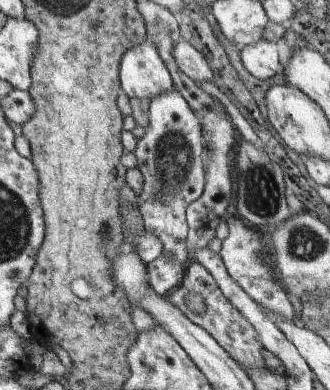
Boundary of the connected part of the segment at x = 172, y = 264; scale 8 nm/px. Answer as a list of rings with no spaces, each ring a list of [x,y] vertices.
[[[161,255],[146,264],[146,268],[148,269],[148,281],[152,289],[159,296],[165,297],[171,290],[181,284],[187,265]]]

